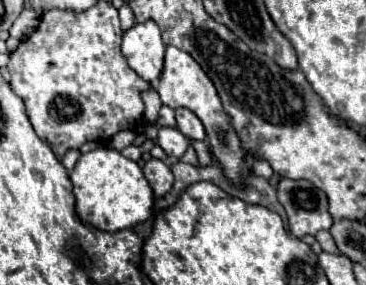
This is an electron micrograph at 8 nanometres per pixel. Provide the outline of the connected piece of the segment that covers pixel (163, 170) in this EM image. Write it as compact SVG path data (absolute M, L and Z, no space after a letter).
M151 158L145 166L143 166L143 174L145 178L149 180L153 192L157 198L165 196L171 188L173 188L173 174L171 174L171 168L163 162L163 160L157 160L157 158Z

